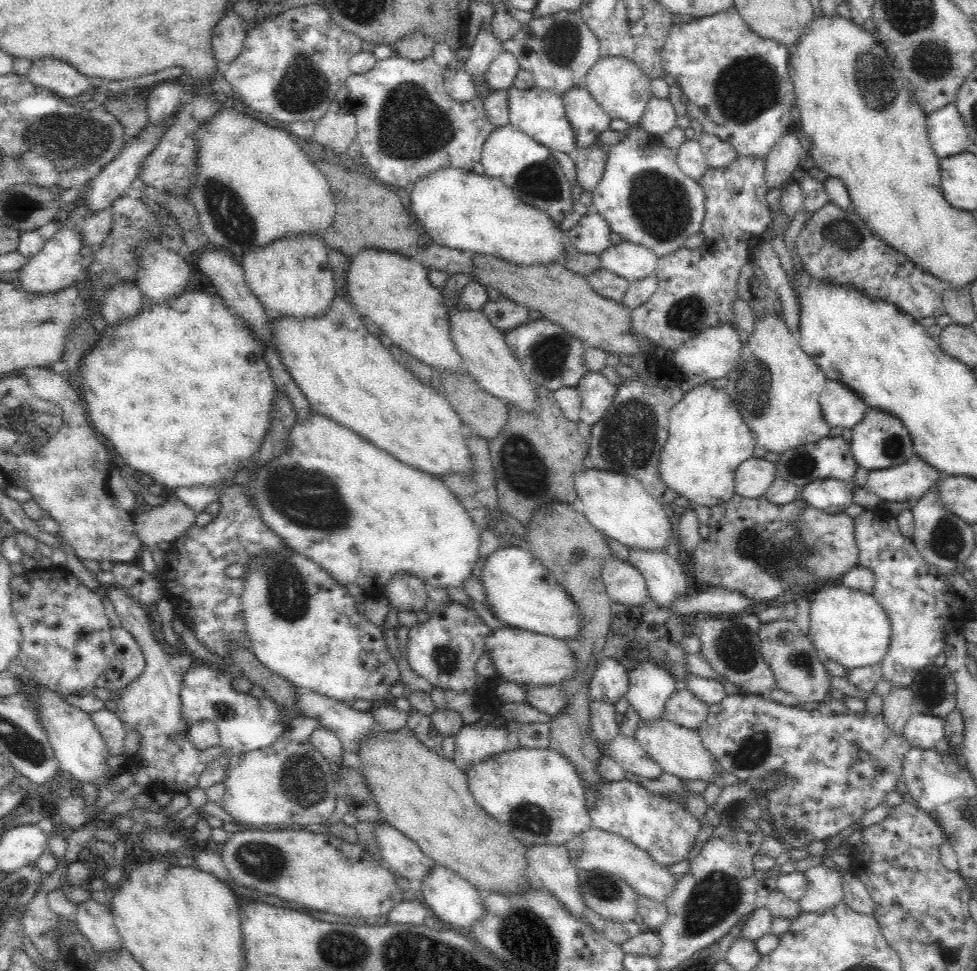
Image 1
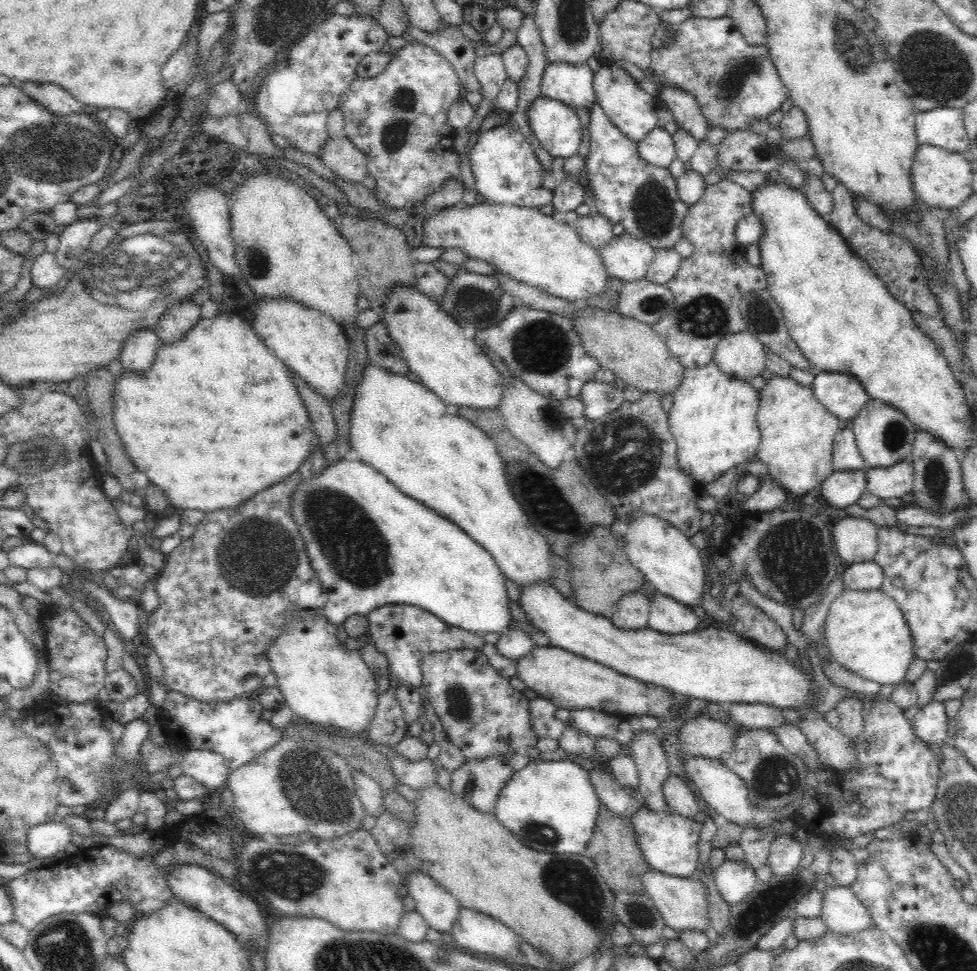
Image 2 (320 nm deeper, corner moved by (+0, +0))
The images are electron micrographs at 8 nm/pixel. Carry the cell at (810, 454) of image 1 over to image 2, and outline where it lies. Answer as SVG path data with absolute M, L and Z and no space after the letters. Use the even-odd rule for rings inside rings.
M847 426L835 434L832 462L834 470L860 470L860 468L867 468L852 428Z

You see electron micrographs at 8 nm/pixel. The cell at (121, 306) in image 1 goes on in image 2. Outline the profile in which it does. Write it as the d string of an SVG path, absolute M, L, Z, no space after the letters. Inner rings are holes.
M140 329L123 342L118 360L126 371L145 373L152 366L159 346L155 331Z

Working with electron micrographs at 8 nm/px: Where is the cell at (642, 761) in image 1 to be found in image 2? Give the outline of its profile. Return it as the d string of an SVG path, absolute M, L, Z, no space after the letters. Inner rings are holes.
M674 774L668 776L663 784L663 793L669 811L687 819L693 819L700 814L700 807L692 791L685 779Z

